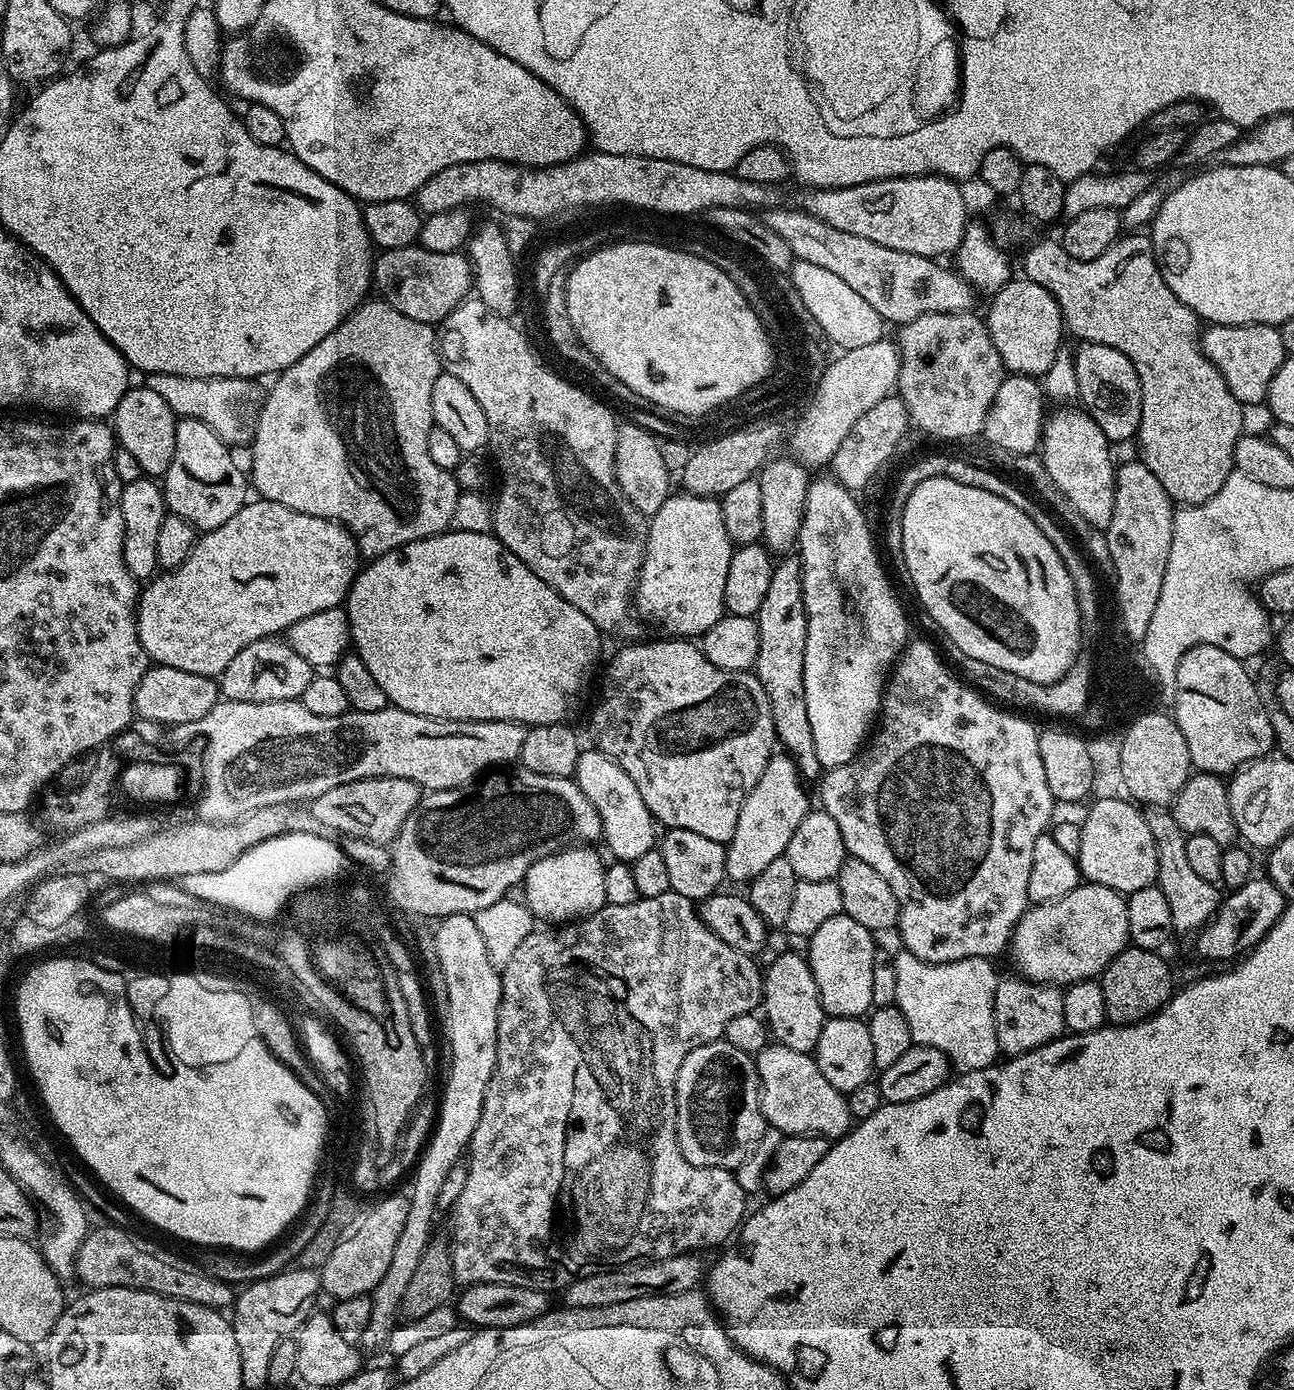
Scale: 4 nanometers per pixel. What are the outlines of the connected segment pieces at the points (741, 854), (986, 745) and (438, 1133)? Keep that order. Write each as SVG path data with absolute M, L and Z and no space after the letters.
M773 754L766 770L762 770L762 778L754 785L754 790L746 794L746 802L742 802L742 810L738 810L738 826L734 826L734 834L726 848L726 876L731 880L751 882L774 862L774 858L783 856L786 846L790 846L790 838L794 830L798 830L798 822L806 818L810 811L808 792L805 781L796 769L796 763L787 754Z
M915 640L904 645L904 650L900 653L886 681L878 727L870 743L850 762L837 768L829 768L823 773L819 781L819 784L821 783L819 807L826 814L830 814L834 822L838 822L838 830L842 830L842 842L849 857L866 862L866 866L882 874L884 881L890 882L890 890L894 898L898 898L900 907L898 933L900 932L900 940L904 943L901 944L903 951L931 964L958 962L962 958L975 956L996 958L1003 948L1005 951L1011 945L1012 932L1030 907L1028 887L1030 862L1034 862L1034 842L1038 842L1038 838L1049 831L1054 820L1054 815L1052 816L1054 801L1050 794L1050 785L1046 783L1042 754L1038 754L1040 732L1024 717L1027 715L1015 716L1017 714L1015 711L997 706L987 695L981 694L959 675L952 676L951 670L940 661L940 656L930 641Z
M463 912L443 917L437 924L440 925L434 931L434 939L438 962L446 978L448 1048L452 1051L452 1065L448 1068L448 1081L444 1084L436 1129L428 1145L423 1145L410 1176L412 1196L407 1197L406 1223L398 1234L398 1243L394 1246L394 1255L390 1257L390 1266L386 1266L386 1274L382 1274L382 1282L378 1282L378 1286L370 1293L370 1322L366 1322L366 1330L362 1330L362 1338L358 1341L359 1347L364 1350L383 1349L388 1343L389 1334L398 1323L406 1285L414 1270L418 1270L422 1254L428 1252L428 1245L434 1239L432 1219L438 1215L438 1194L446 1182L446 1174L450 1174L450 1166L461 1163L468 1143L472 1141L478 1118L482 1114L486 1086L490 1086L498 1058L498 1012L502 998L500 972L490 962L490 954L486 954L486 942L482 942L476 917Z

